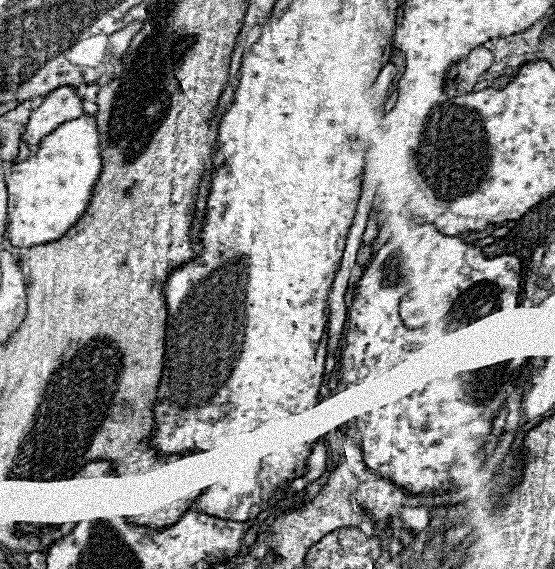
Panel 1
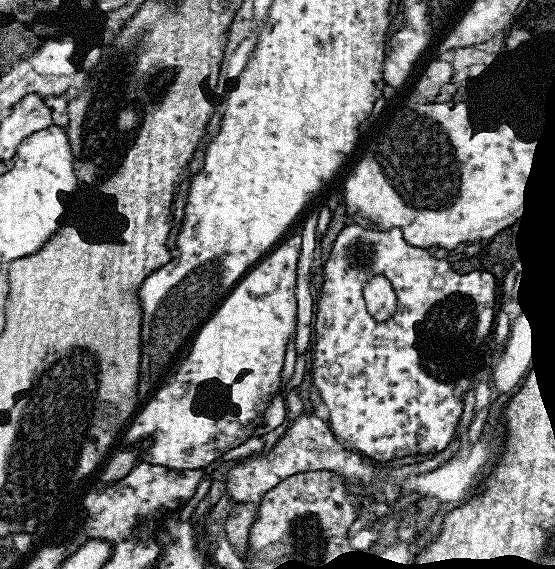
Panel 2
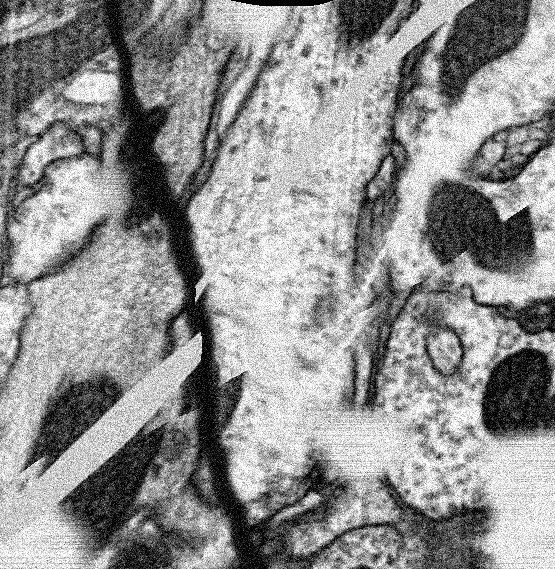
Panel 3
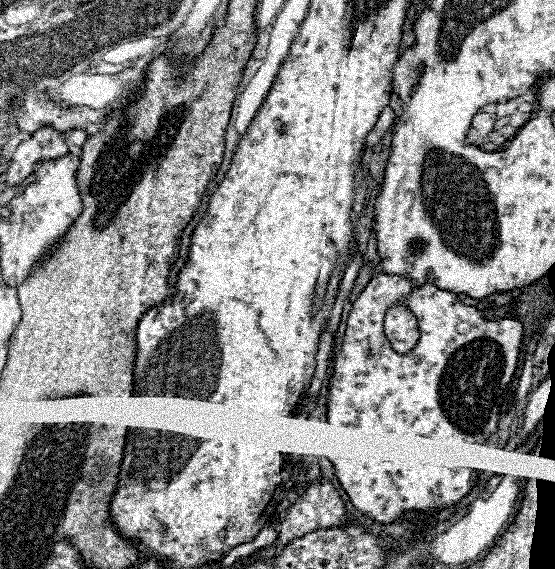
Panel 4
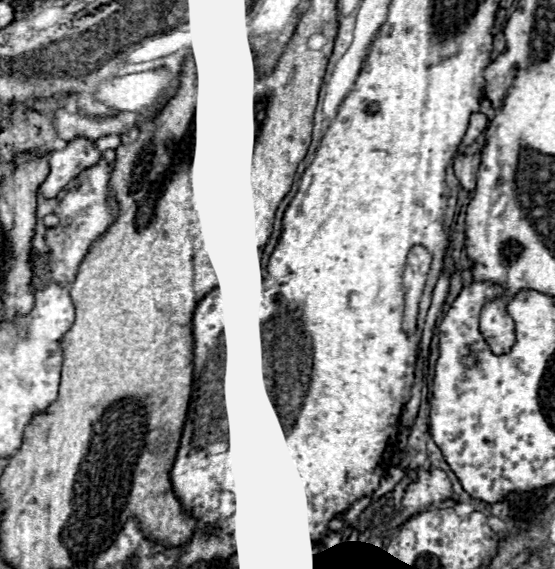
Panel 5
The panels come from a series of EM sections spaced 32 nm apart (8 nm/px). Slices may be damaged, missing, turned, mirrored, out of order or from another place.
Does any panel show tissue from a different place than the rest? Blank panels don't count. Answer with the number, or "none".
none

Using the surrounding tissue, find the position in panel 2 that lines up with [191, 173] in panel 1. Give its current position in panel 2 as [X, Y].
[170, 184]

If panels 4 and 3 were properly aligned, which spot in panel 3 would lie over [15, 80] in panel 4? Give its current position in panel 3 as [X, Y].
[20, 83]

